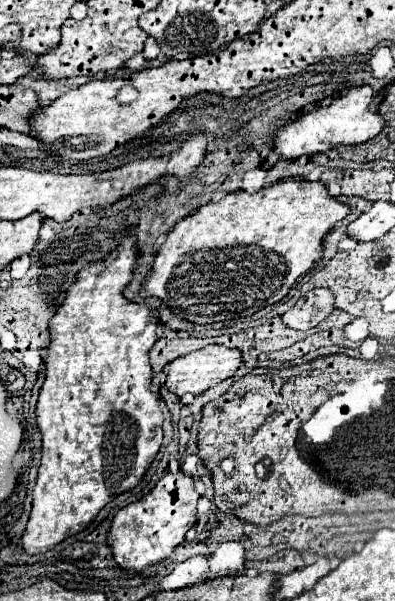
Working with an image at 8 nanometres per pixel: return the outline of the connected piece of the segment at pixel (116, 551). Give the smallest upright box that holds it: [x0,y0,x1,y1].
[108,472,200,570]

